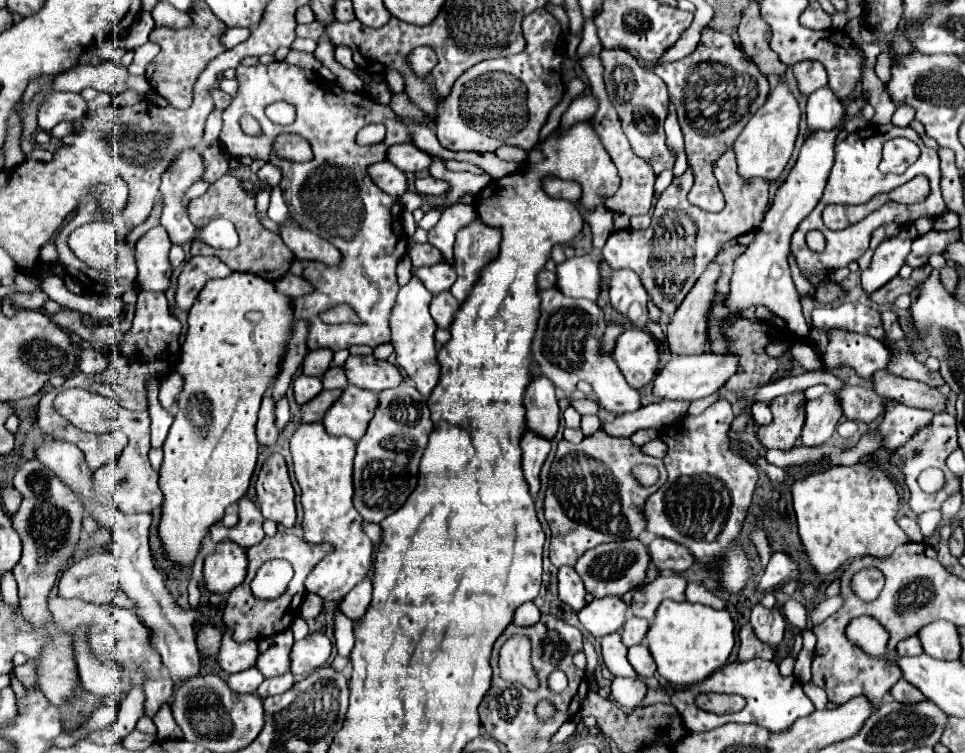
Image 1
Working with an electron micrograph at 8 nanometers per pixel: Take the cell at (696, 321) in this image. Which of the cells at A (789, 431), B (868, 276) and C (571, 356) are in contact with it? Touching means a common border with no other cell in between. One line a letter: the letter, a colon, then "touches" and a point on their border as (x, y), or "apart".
A: apart
B: apart
C: apart

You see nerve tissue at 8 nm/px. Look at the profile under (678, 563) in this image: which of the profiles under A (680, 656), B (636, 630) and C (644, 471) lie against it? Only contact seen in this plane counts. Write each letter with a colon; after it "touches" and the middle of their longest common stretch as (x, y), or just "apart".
A: apart
B: apart
C: apart

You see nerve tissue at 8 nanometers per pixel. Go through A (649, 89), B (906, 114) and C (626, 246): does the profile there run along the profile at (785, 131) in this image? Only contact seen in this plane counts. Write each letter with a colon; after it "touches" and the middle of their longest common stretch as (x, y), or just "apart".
A: apart
B: apart
C: touches (739, 172)

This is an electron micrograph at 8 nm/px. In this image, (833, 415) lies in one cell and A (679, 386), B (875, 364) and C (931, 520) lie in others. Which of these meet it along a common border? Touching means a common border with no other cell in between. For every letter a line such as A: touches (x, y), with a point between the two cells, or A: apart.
A: apart
B: apart
C: apart

